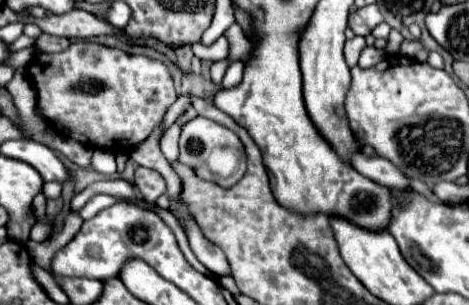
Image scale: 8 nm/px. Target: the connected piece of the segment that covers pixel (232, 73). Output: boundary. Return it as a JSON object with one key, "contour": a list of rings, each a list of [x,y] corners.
{"contour":[[[239,60],[239,62],[233,62],[233,64],[229,64],[229,68],[227,68],[227,72],[225,72],[225,76],[223,76],[223,82],[221,82],[221,86],[223,88],[231,88],[229,84],[239,84],[241,82],[241,76],[243,76],[243,62]]]}

